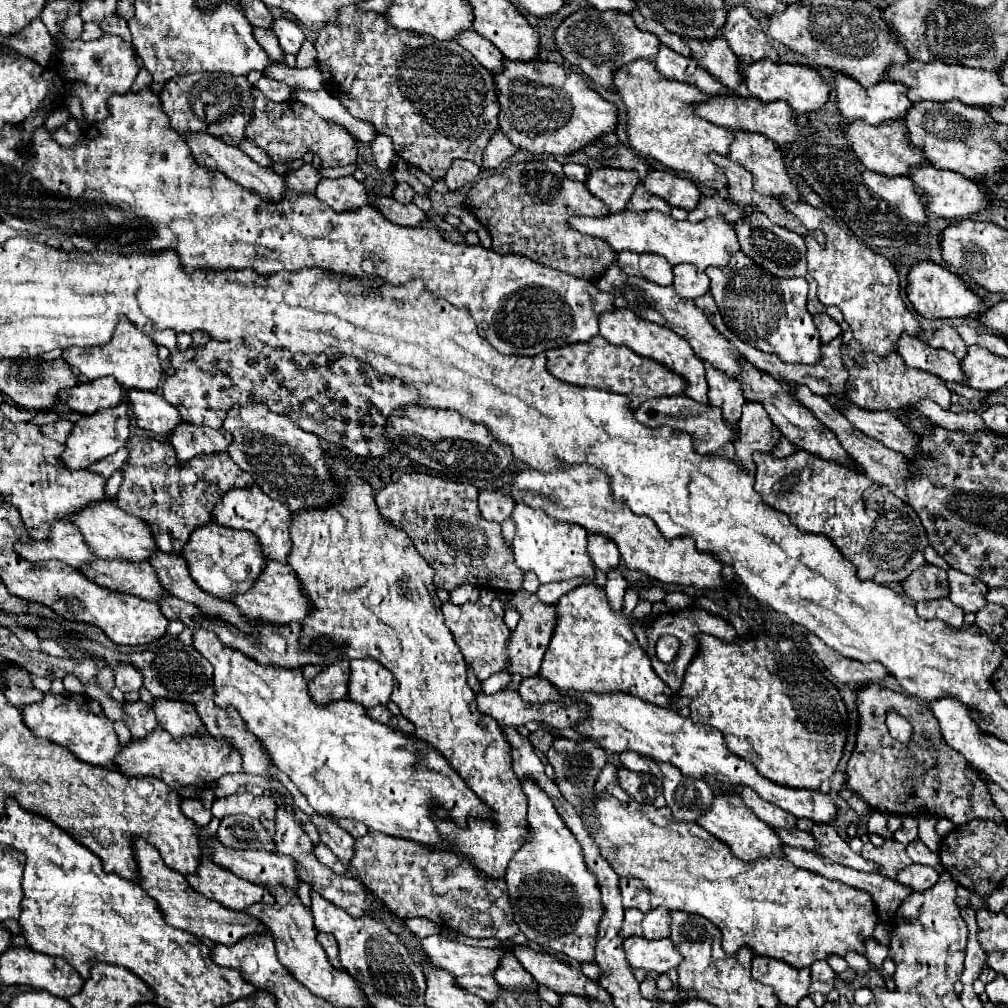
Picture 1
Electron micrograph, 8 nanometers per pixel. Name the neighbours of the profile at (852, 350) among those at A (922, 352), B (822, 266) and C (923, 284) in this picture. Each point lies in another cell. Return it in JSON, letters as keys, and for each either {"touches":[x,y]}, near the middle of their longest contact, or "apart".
{"A":{"touches":[919,368]},"B":{"touches":[872,352]},"C":"apart"}

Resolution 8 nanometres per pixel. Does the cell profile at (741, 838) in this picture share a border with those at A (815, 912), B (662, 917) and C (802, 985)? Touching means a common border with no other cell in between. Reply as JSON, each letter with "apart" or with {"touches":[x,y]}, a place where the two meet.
{"A":{"touches":[730,849]},"B":"apart","C":"apart"}

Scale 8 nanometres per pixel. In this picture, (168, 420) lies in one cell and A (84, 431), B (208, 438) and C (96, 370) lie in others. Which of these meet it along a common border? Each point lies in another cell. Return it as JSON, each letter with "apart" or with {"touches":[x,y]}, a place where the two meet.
{"A":{"touches":[129,407]},"B":{"touches":[174,429]},"C":{"touches":[141,390]}}

